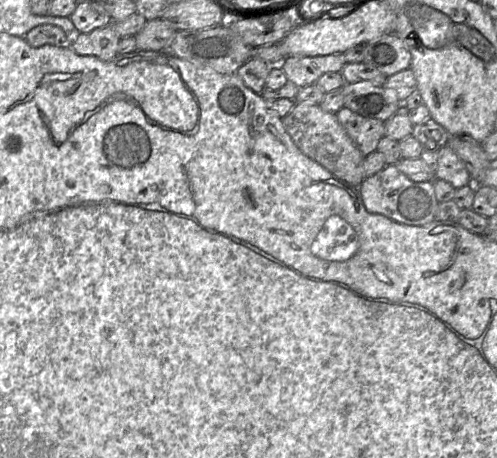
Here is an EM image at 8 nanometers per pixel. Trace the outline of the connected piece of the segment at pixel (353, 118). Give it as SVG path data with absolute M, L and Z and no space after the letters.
M345 107L336 116L363 156L376 151L379 141L385 136L385 122L363 117Z

